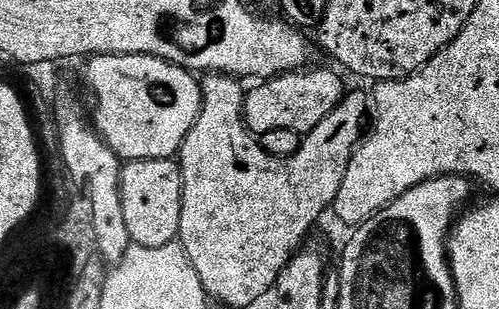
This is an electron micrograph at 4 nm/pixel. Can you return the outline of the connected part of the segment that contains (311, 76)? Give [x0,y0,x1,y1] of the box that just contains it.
[244,69,346,137]

